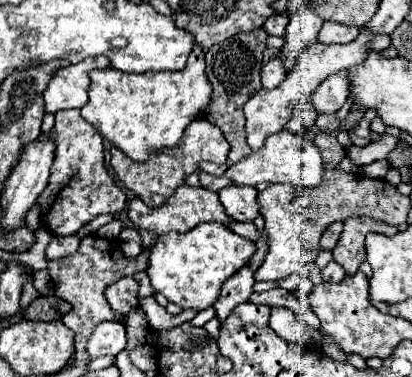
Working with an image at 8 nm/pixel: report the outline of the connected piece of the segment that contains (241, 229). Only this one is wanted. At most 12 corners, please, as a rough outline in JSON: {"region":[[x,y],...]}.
{"region":[[234,222],[230,230],[256,242],[260,236],[252,222]]}

